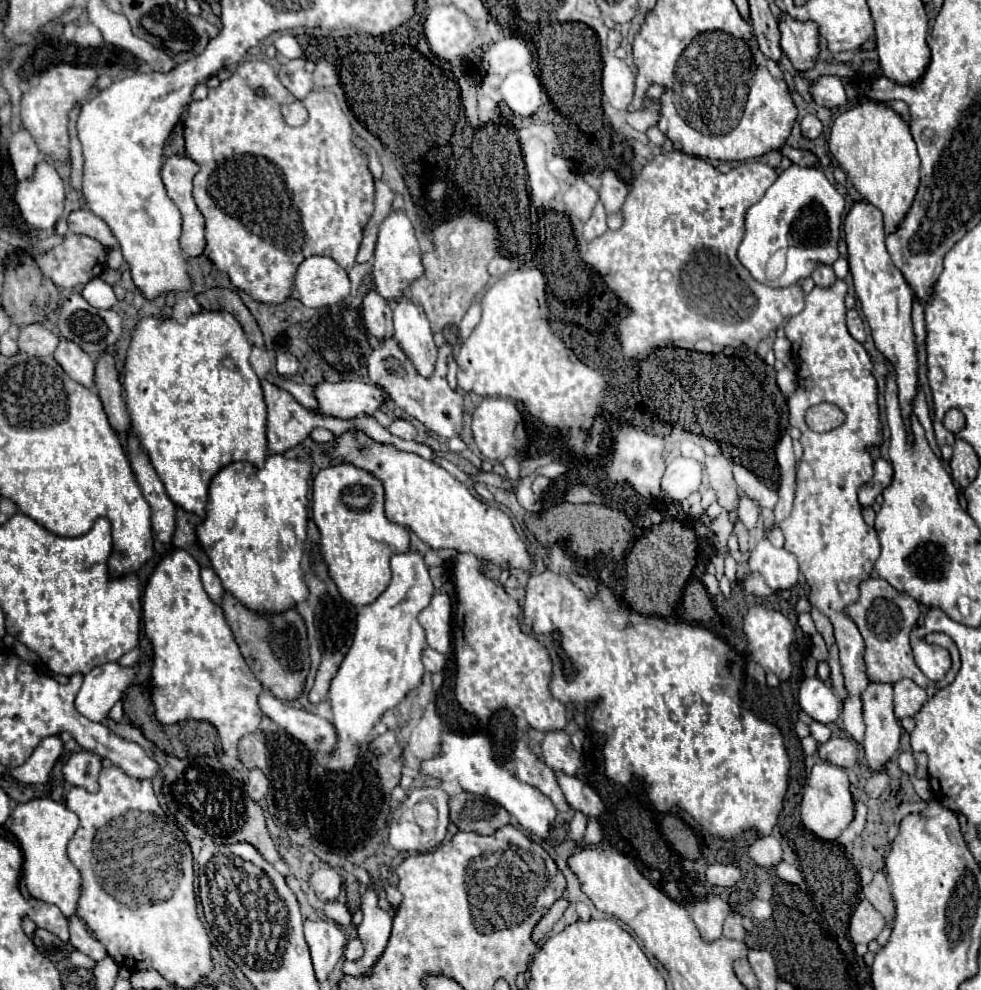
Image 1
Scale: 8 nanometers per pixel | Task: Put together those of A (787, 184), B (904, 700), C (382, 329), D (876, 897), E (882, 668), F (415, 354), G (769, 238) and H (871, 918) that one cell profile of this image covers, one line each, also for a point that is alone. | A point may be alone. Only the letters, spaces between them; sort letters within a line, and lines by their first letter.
A G
B
C
D
E
F
H

